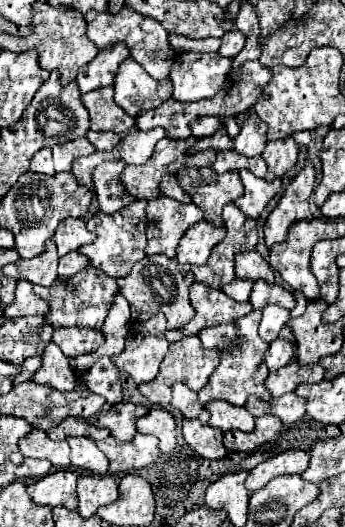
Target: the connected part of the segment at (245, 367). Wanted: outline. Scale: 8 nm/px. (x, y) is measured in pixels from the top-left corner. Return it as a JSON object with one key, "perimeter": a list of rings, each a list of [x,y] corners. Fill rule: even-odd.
{"perimeter":[[[252,310],[250,314],[246,314],[244,318],[240,318],[240,322],[218,324],[218,326],[206,328],[206,330],[202,330],[198,334],[198,338],[202,340],[202,344],[206,348],[222,348],[234,336],[244,336],[244,344],[240,348],[236,348],[234,352],[228,352],[228,354],[220,356],[218,368],[210,376],[208,384],[198,392],[198,400],[202,404],[208,404],[210,400],[226,400],[226,402],[230,402],[234,406],[244,406],[246,398],[250,394],[256,394],[256,396],[260,396],[264,400],[272,398],[272,396],[268,396],[268,390],[264,388],[264,380],[268,376],[268,368],[266,368],[266,364],[262,364],[262,360],[264,360],[264,354],[270,348],[270,344],[266,340],[262,340],[260,334],[258,334],[258,324],[260,324],[261,318],[262,312],[260,310]]]}

